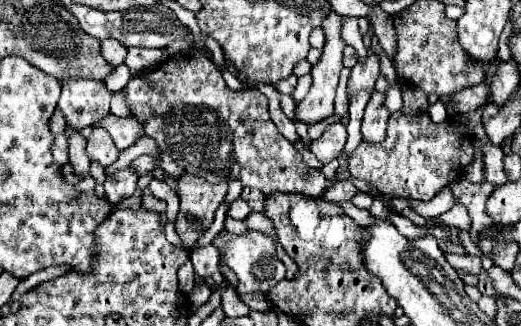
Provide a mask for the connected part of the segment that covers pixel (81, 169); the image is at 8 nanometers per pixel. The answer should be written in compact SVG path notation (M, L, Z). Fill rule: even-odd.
M69 131L69 163L81 181L89 175L91 165L91 161L85 155L85 145L87 141L81 137L79 131Z

